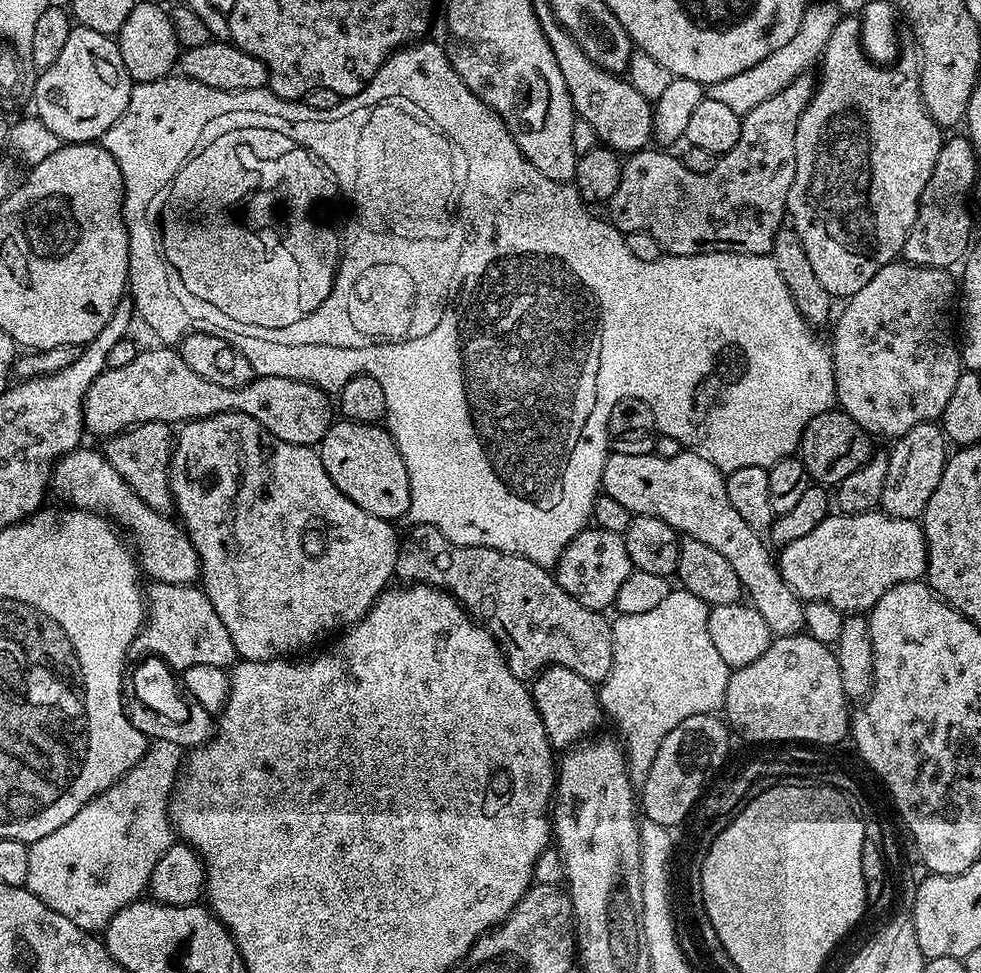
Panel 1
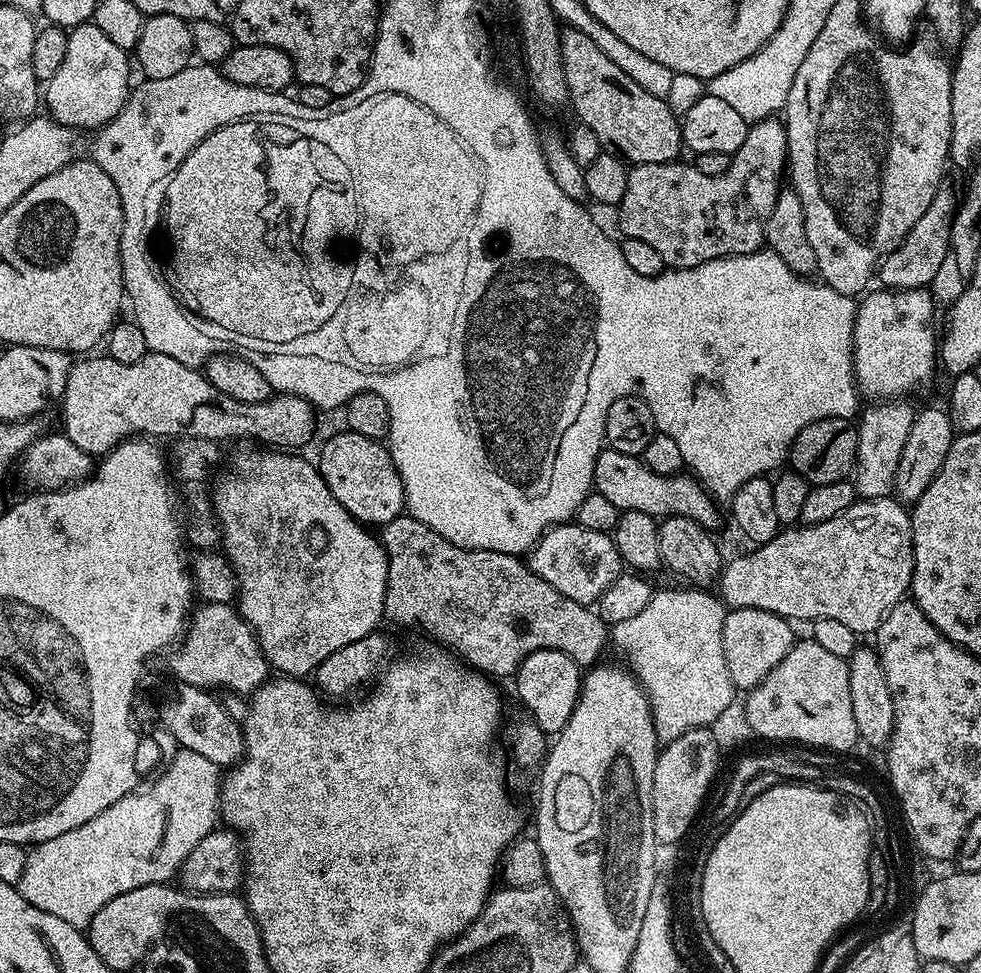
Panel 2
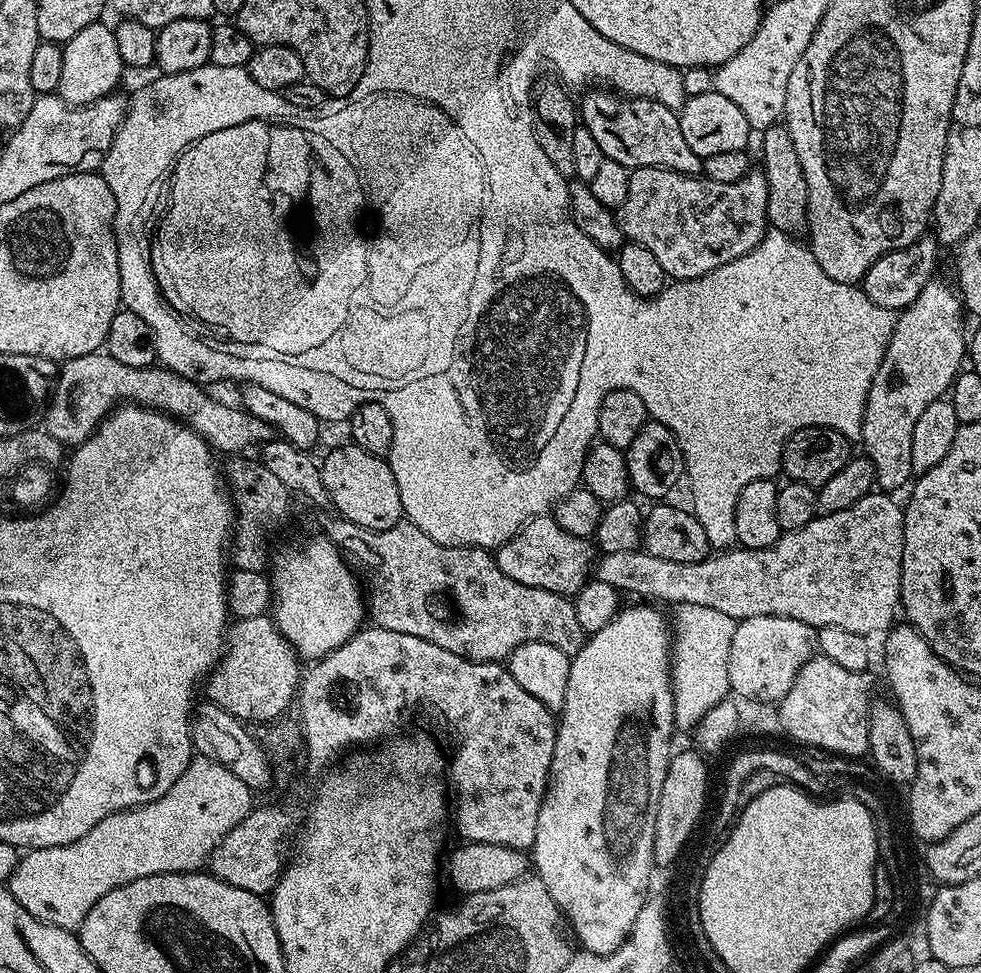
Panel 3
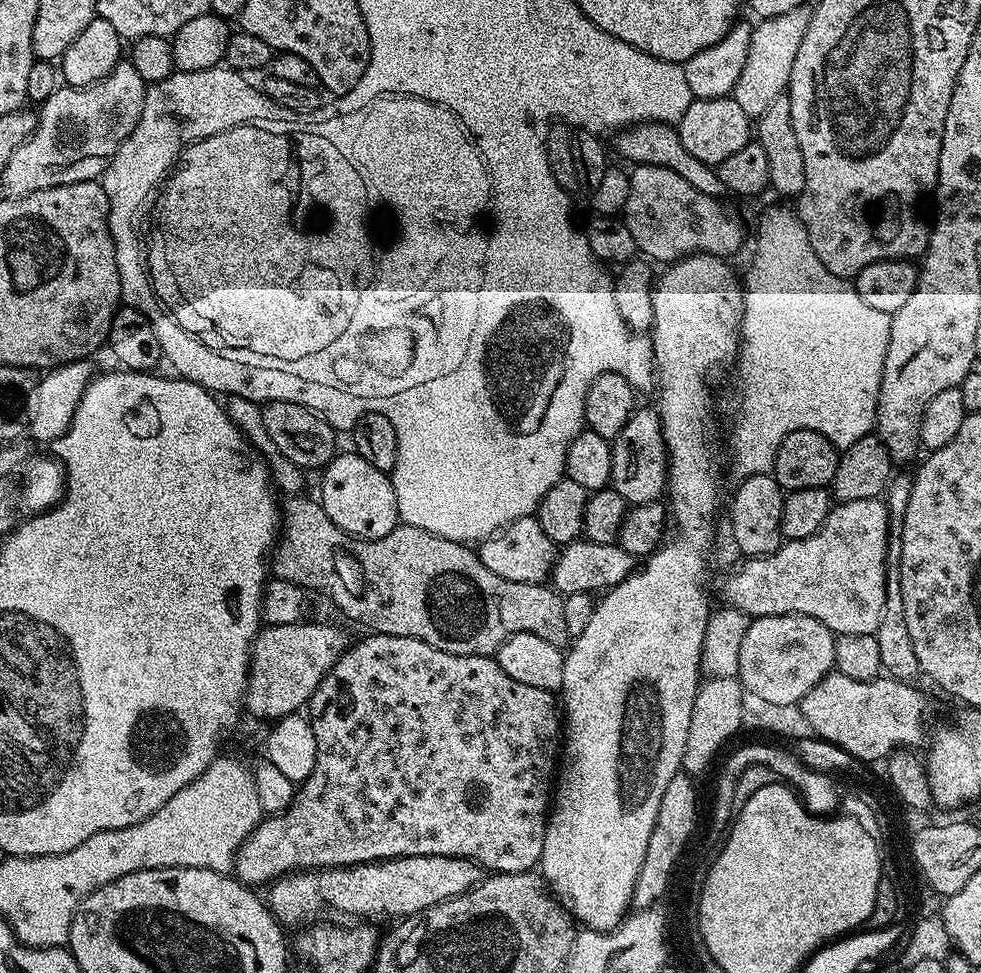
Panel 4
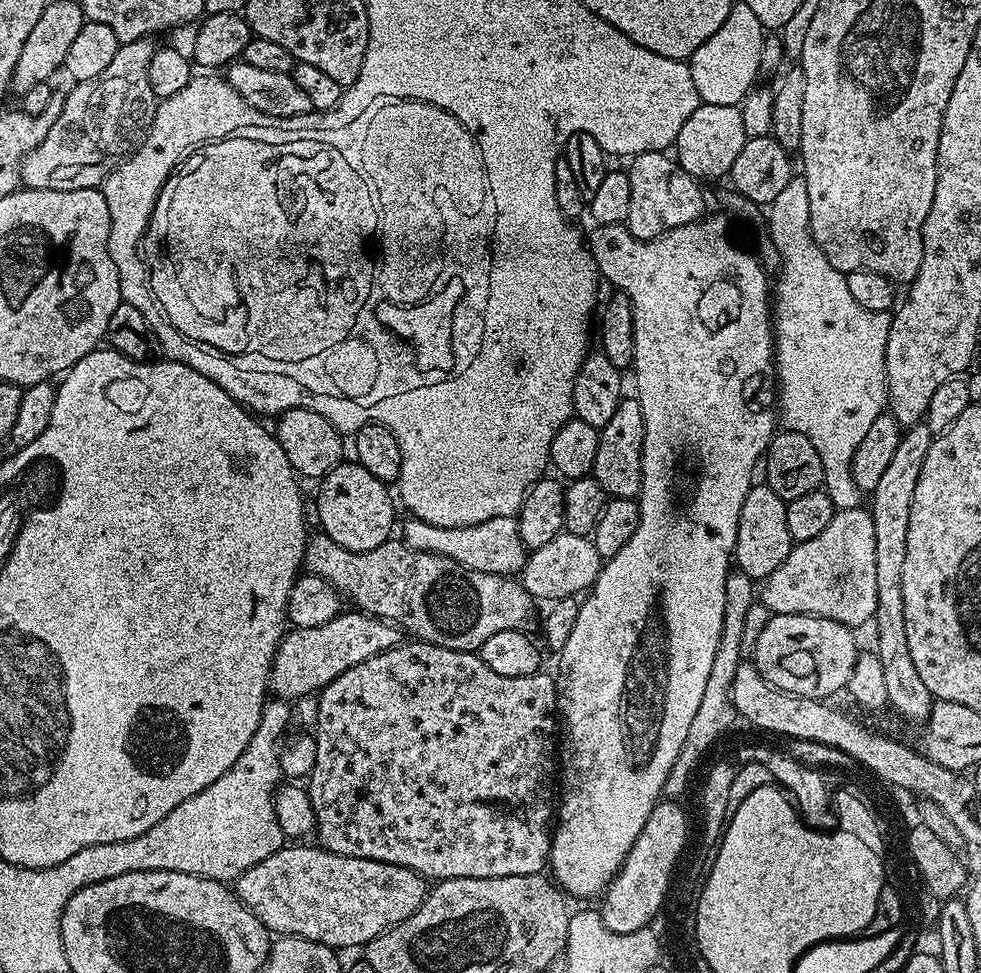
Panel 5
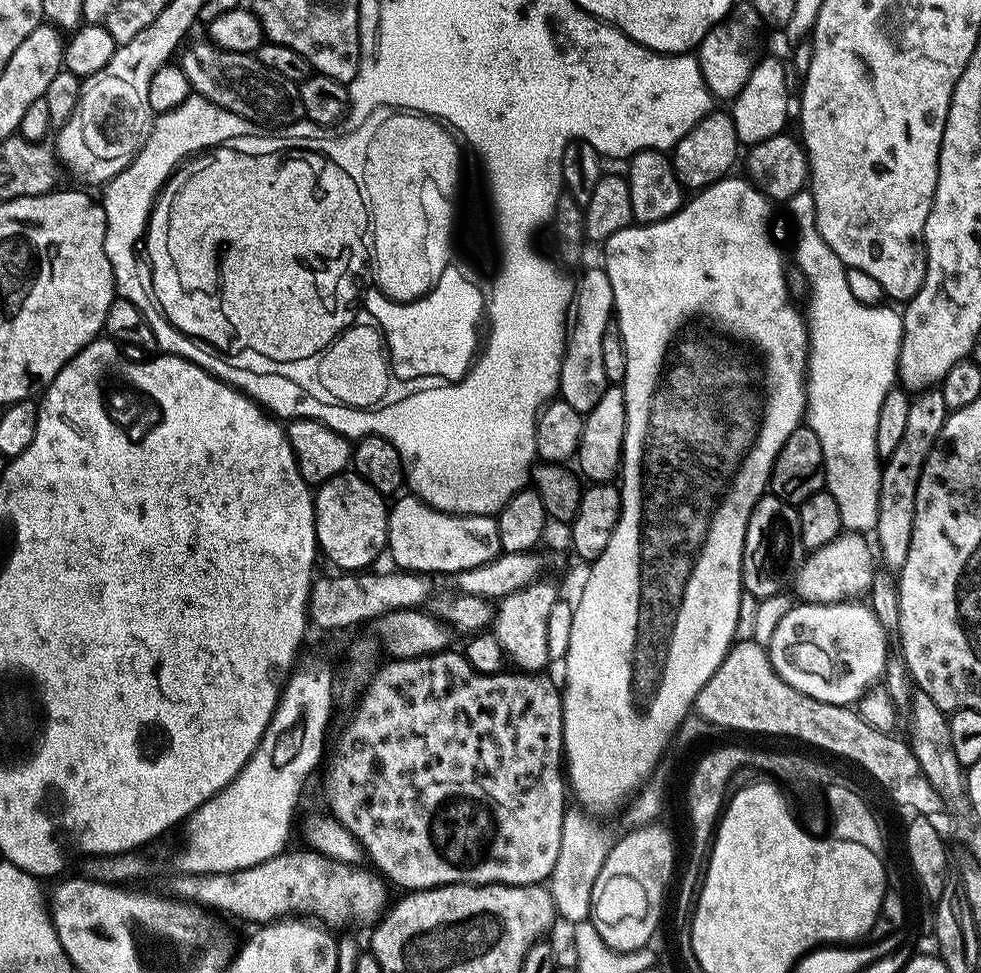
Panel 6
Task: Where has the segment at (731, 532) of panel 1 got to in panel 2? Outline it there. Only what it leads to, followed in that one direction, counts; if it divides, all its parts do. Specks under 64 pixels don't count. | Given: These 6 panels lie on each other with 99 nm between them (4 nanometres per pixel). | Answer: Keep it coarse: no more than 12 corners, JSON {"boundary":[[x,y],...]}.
{"boundary":[[605,447],[594,491],[621,512],[712,530],[717,501],[691,474],[661,474]]}

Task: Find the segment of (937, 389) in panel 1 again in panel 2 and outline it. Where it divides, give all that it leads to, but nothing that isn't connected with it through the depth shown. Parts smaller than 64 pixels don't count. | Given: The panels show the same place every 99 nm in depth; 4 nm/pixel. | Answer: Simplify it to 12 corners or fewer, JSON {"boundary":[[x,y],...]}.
{"boundary":[[928,288],[856,306],[859,395],[912,398],[938,372]]}

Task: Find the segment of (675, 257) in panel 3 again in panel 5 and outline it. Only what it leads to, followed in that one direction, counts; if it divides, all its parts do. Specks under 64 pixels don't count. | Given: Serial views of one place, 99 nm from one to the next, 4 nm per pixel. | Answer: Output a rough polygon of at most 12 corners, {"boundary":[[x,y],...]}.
{"boundary":[[671,155],[631,157],[636,240],[705,215],[701,181]]}

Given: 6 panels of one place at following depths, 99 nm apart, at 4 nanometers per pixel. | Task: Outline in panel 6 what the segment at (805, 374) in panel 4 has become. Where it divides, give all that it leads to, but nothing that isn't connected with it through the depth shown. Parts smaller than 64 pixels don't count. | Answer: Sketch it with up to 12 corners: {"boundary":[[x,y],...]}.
{"boundary":[[786,208],[808,279],[806,427],[842,529],[878,522],[878,410],[904,317],[866,306],[818,234]]}

